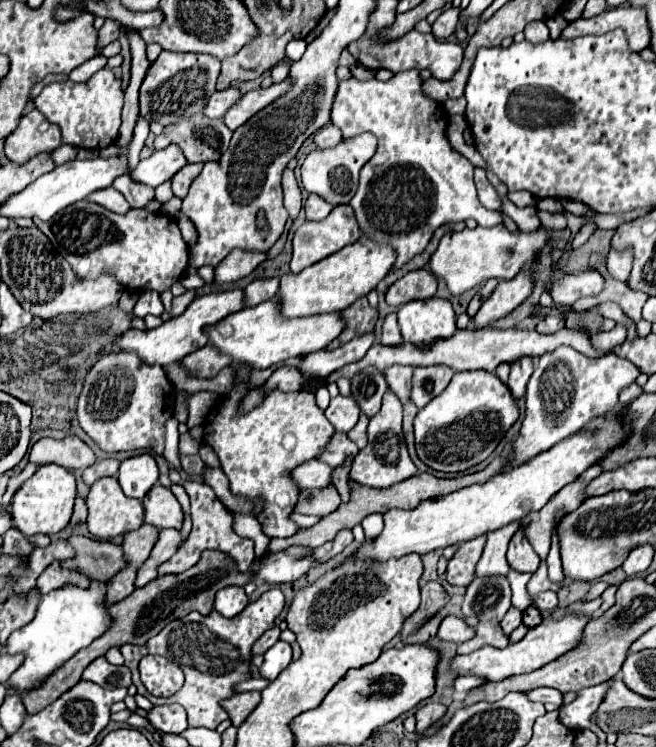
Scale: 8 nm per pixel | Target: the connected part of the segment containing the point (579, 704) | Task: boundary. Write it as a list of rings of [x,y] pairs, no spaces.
[[[610,682],[592,686],[592,688],[584,688],[576,694],[576,700],[570,704],[560,706],[560,722],[572,730],[588,730],[592,728],[590,724],[590,716],[594,714],[594,710],[600,706],[600,700],[604,698]]]

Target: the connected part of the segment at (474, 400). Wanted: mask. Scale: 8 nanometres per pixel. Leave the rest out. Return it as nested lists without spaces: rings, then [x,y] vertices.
[[[484,370],[456,372],[448,388],[428,402],[414,418],[416,454],[432,470],[464,472],[486,460],[518,418],[508,386]]]

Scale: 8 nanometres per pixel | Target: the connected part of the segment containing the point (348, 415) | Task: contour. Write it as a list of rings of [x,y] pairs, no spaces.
[[[336,396],[330,400],[330,406],[324,412],[336,432],[350,432],[360,416],[360,406],[352,396]]]

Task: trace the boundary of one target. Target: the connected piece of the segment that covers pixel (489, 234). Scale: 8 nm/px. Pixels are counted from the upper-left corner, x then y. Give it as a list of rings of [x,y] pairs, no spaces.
[[[494,226],[494,228],[464,228],[462,232],[450,232],[444,234],[440,240],[438,250],[432,254],[428,268],[434,276],[444,278],[448,284],[448,290],[458,296],[474,286],[484,284],[490,278],[496,280],[510,280],[514,278],[524,266],[532,264],[544,250],[546,242],[550,240],[550,234],[544,230],[536,230],[532,234],[518,232],[512,234],[506,230],[506,226]]]

